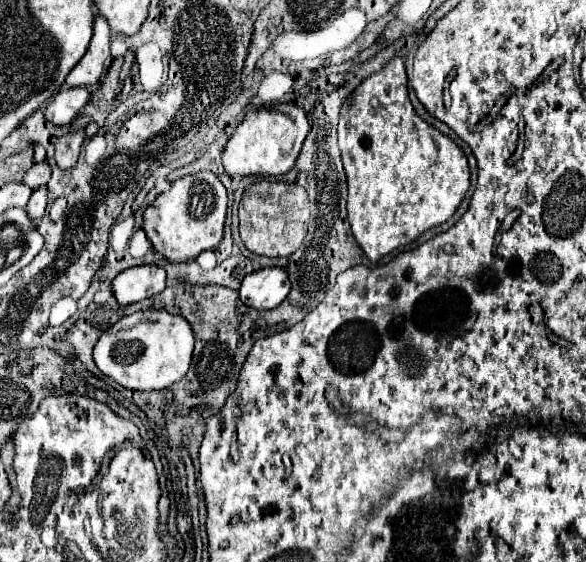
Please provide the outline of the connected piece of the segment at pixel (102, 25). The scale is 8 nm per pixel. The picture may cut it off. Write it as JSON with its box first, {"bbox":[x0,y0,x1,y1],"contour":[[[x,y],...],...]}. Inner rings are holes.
{"bbox":[66,16,110,86],"contour":[[[96,16],[94,20],[94,36],[86,50],[86,54],[80,58],[80,62],[70,70],[66,76],[68,86],[92,86],[100,82],[104,74],[104,64],[110,58],[110,28],[106,18]]]}

